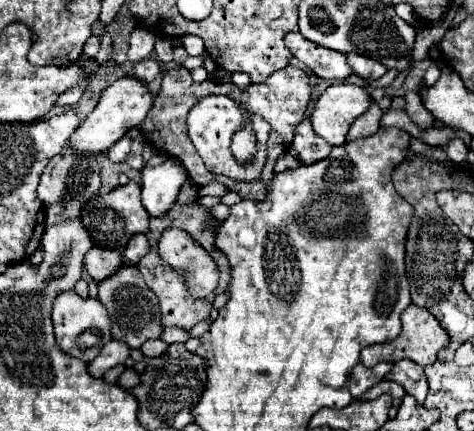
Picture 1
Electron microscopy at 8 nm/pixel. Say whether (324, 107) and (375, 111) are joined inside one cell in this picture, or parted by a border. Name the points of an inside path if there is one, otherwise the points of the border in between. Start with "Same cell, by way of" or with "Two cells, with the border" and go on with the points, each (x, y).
Two cells, with the border (347, 141), (347, 136), (350, 127), (353, 125), (353, 122), (359, 116), (362, 116), (369, 109), (369, 106), (371, 105), (372, 101)

